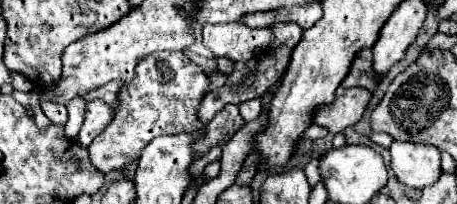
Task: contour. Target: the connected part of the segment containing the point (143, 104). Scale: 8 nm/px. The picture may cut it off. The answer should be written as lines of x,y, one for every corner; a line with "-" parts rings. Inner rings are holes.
154,52
144,56
136,66
136,78
126,82
122,92
118,94
120,108
114,120
106,126
106,130
90,144
90,162
98,172
112,172
120,170
132,160
140,158
142,148
156,138
158,134
178,134
178,132
206,132
206,140
198,144
196,156
204,156
210,146
220,144
222,140
230,138
242,124
244,118
240,116
238,106
228,104
210,120
210,124
198,124
196,110
208,88
208,76
202,72
200,66
192,64
184,52

